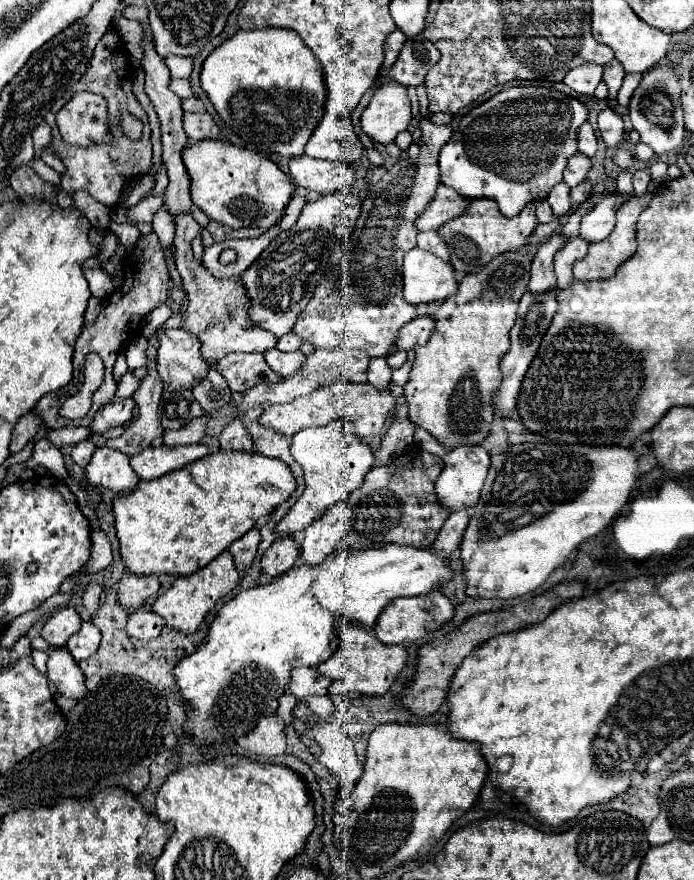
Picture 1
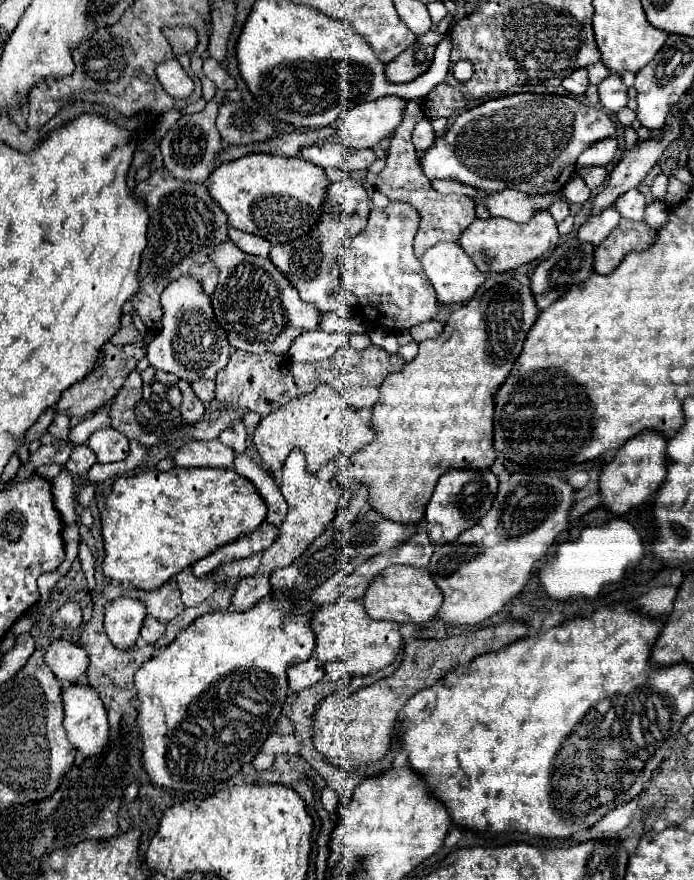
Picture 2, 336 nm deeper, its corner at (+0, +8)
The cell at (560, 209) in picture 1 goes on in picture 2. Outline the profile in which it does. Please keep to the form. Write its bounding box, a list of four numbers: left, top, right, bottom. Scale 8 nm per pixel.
[548,198,570,222]

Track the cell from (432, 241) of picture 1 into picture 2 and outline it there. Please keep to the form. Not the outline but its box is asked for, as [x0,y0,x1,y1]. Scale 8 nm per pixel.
[374,100,476,258]

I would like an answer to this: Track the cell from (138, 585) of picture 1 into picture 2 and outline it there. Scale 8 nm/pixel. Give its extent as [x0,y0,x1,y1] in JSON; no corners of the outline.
[104,598,146,650]

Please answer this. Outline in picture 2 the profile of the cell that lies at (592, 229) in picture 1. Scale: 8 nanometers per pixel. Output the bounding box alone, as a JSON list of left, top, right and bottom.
[614,188,646,220]

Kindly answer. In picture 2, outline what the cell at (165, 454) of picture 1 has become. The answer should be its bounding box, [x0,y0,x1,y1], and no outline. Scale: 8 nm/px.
[176,440,234,468]

